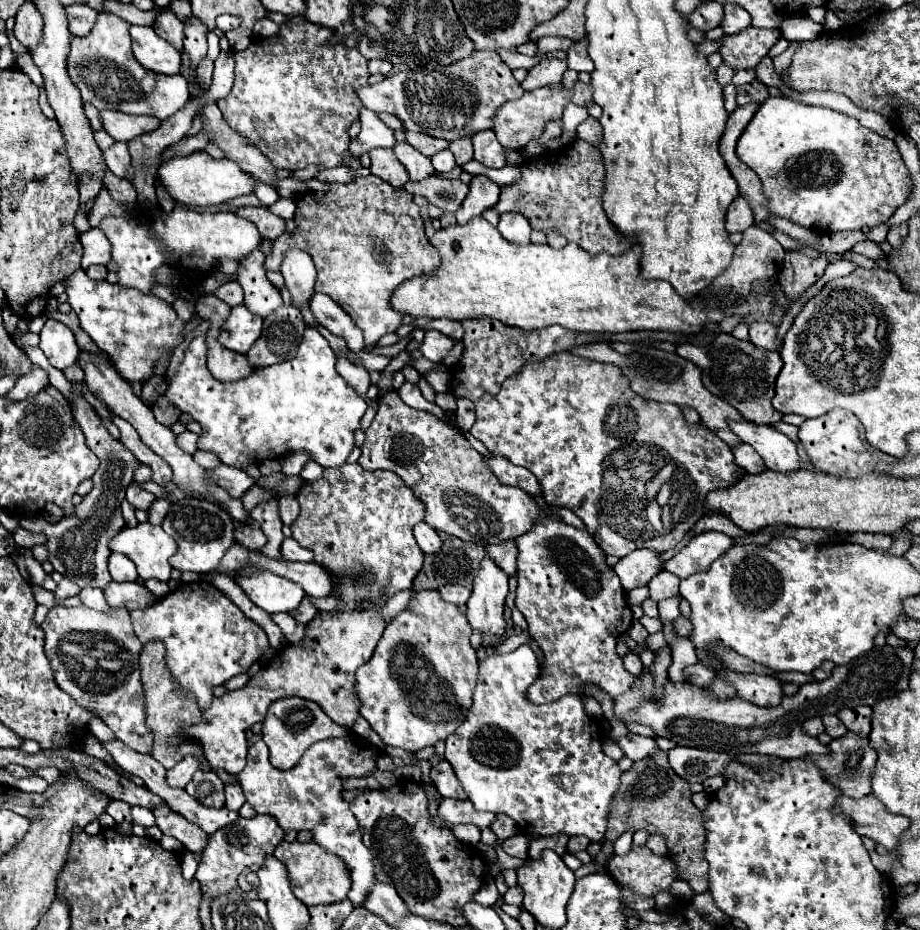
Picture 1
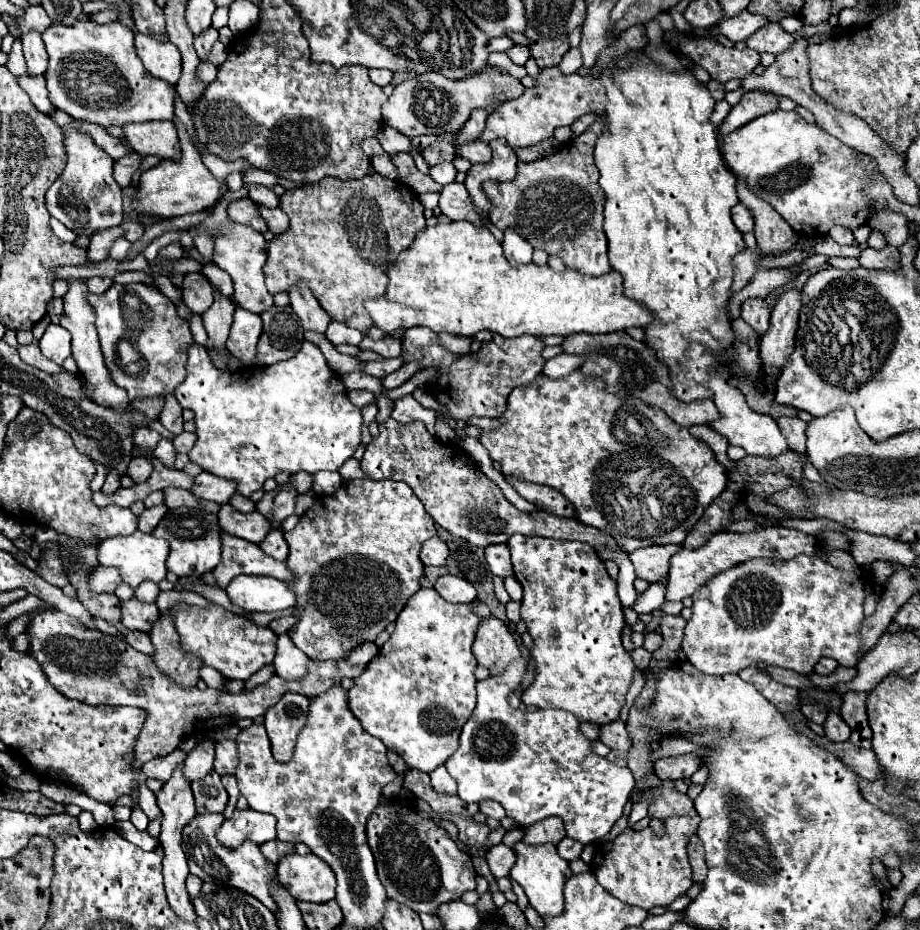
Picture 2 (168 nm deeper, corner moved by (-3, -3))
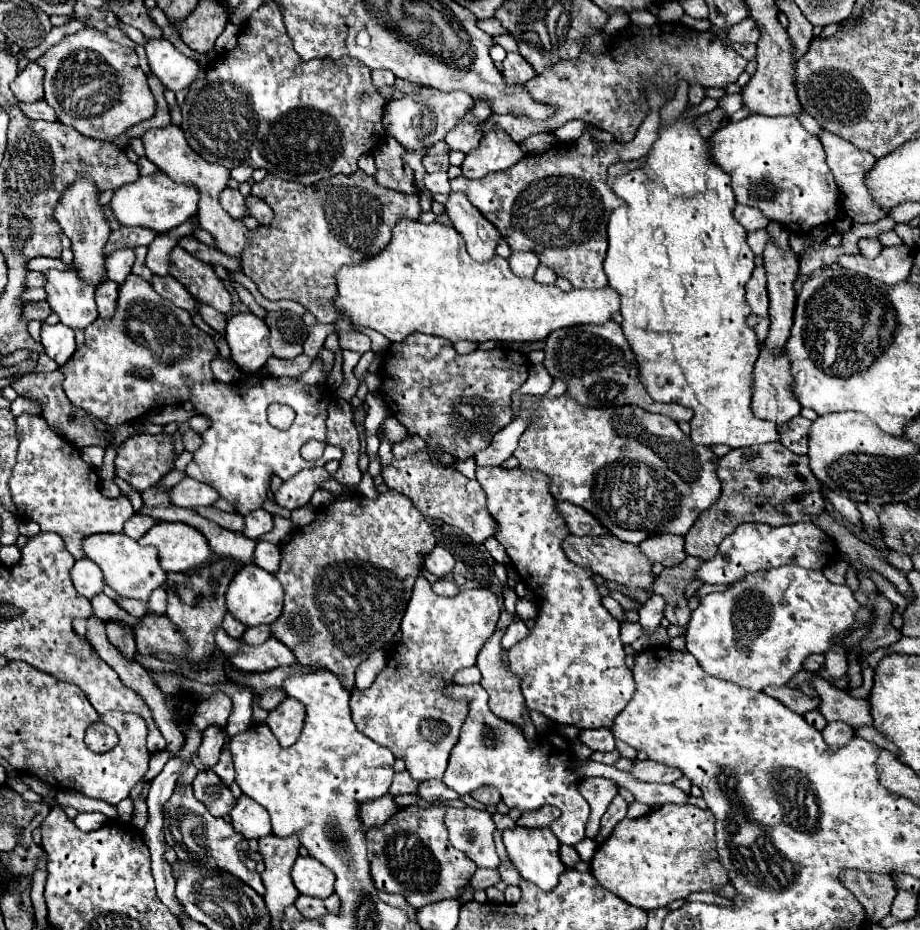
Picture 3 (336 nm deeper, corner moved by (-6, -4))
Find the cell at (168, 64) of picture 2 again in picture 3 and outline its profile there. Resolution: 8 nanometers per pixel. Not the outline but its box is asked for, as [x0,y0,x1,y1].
[146,39,198,93]

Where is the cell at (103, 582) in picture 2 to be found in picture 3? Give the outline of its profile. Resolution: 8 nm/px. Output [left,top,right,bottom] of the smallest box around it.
[70,559,104,599]

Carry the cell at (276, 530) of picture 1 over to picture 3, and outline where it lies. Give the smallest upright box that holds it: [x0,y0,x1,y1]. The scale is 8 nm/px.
[274,469,330,511]

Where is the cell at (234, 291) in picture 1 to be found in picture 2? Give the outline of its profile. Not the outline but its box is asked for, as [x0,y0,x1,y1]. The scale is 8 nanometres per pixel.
[183,272,213,314]

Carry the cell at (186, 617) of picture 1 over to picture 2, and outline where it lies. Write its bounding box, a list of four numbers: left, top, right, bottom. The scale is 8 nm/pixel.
[159,602,277,678]

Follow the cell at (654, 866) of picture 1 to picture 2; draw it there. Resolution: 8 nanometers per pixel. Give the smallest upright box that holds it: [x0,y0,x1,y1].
[591,818,699,910]

